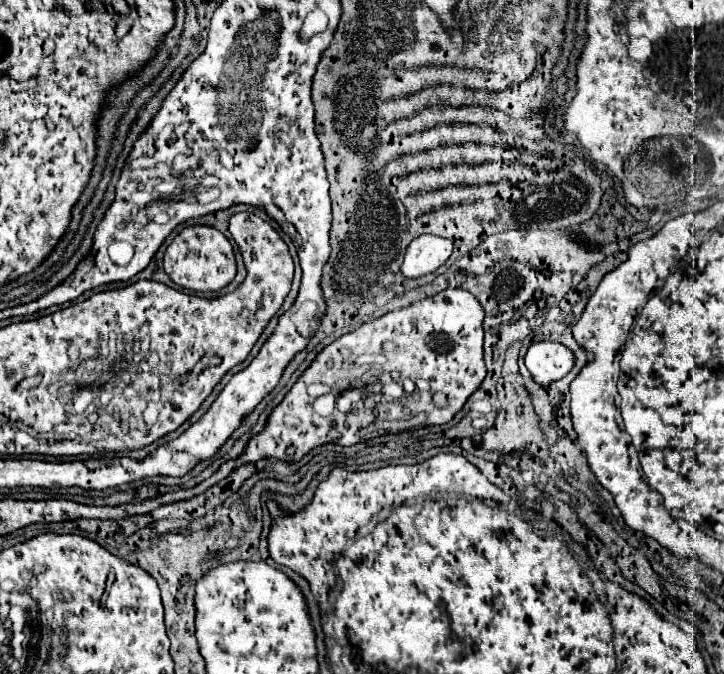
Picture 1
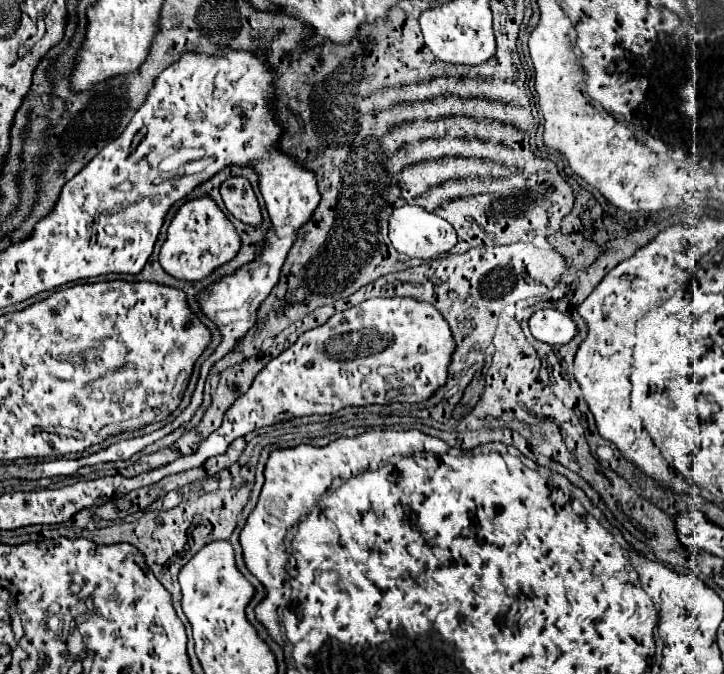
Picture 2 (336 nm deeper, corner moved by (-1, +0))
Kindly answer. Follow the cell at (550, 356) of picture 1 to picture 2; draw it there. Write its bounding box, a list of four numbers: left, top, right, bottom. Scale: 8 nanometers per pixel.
[529,308,577,346]

